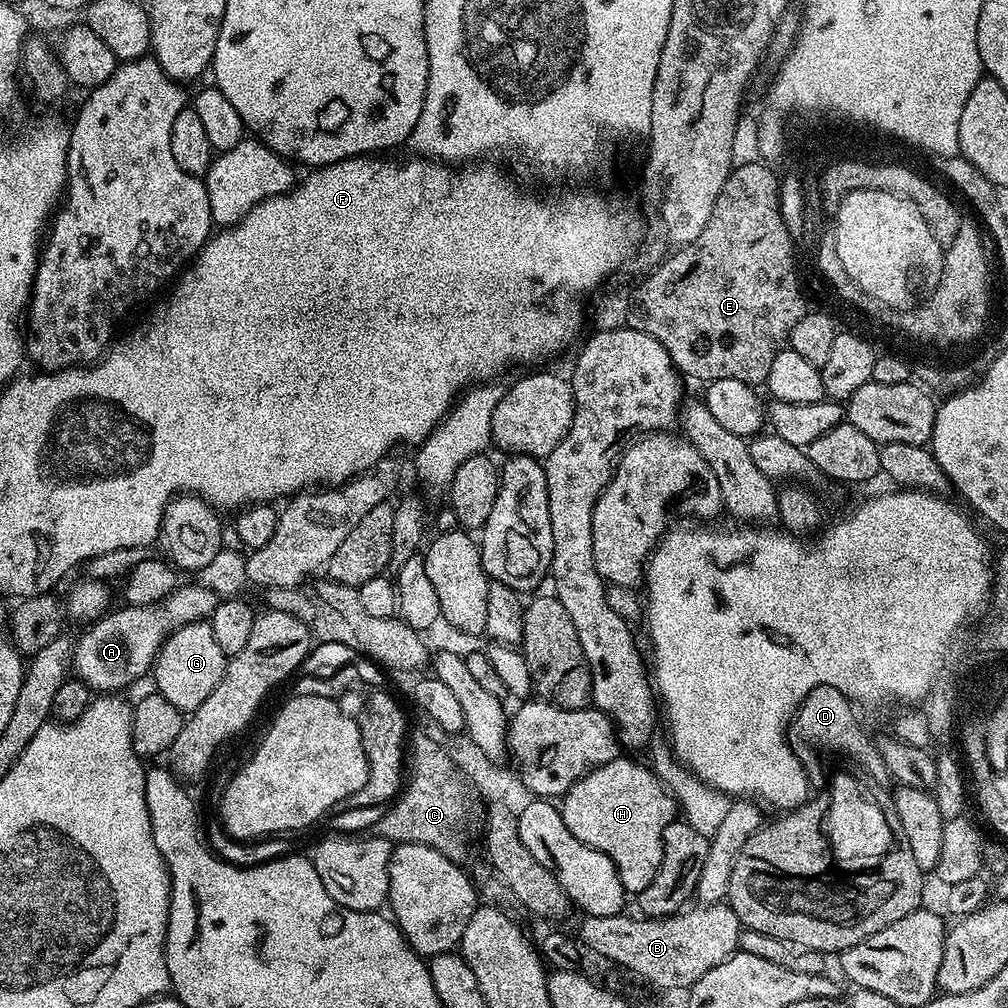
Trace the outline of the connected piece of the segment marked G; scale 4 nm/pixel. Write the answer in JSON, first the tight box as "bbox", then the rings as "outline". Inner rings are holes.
{"bbox":[155,620,225,714],"outline":[[[198,620],[183,625],[166,636],[156,656],[155,691],[180,712],[191,714],[195,708],[202,706],[202,702],[206,702],[206,698],[210,698],[210,694],[214,694],[214,688],[222,682],[225,663],[224,651],[214,639],[211,623]]]}

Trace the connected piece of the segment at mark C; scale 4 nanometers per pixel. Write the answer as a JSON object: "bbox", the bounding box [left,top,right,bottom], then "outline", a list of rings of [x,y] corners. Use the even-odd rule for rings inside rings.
{"bbox":[375,732,476,862],"outline":[[[416,732],[413,736],[411,733],[410,775],[394,803],[387,809],[389,812],[377,822],[375,835],[392,841],[393,845],[425,844],[437,848],[439,852],[446,854],[446,858],[464,862],[468,856],[468,843],[472,840],[472,819],[476,816],[476,804],[468,790],[470,791],[469,785],[462,779],[449,749],[444,749],[434,737],[427,736],[424,732]]]}

